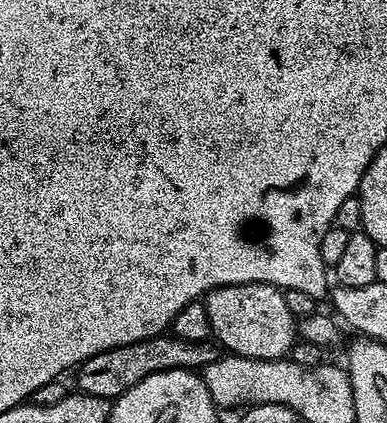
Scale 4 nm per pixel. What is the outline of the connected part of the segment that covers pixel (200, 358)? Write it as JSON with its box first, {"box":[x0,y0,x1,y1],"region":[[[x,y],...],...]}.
{"box":[76,336,220,400],"region":[[[159,336],[140,340],[136,344],[124,344],[112,348],[108,352],[96,352],[88,360],[84,360],[76,368],[78,374],[77,389],[88,396],[100,396],[107,400],[120,397],[128,388],[140,384],[144,376],[164,372],[165,370],[201,371],[211,366],[220,357],[220,350],[213,341],[189,342],[173,336]]]}

